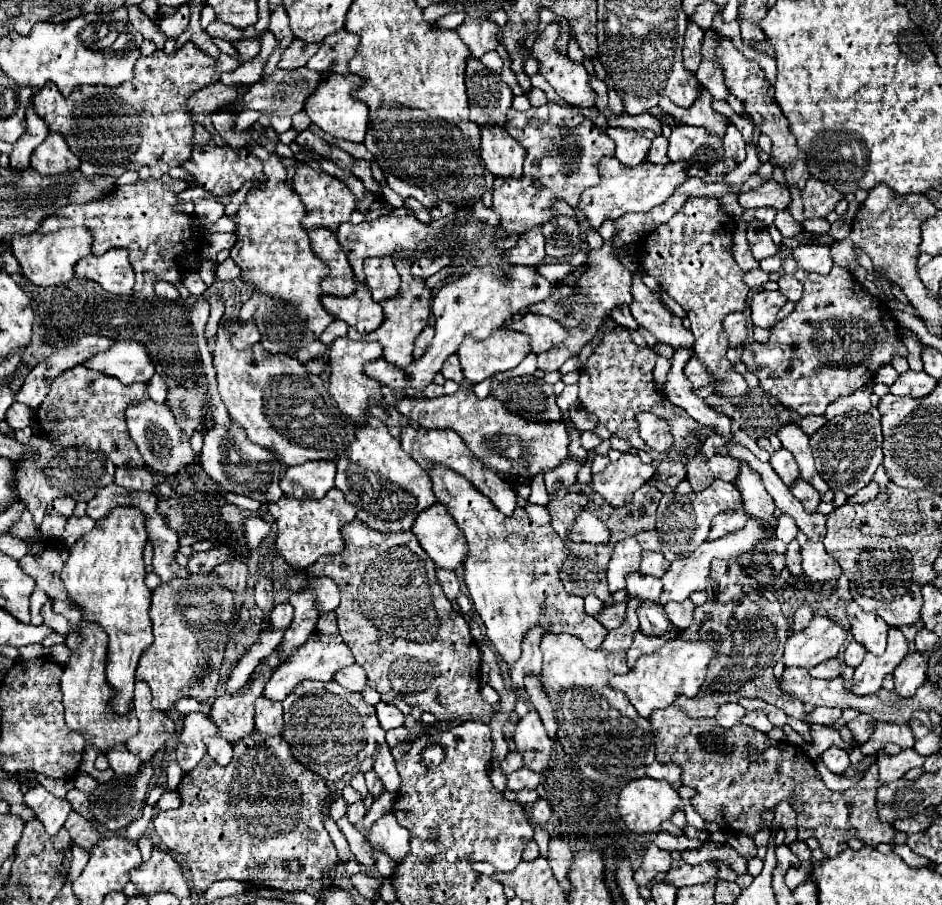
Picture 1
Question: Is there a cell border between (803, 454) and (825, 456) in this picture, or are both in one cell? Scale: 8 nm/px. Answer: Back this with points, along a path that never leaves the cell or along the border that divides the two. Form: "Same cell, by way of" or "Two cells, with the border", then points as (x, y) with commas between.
Two cells, with the border (810, 436), (810, 445), (816, 469), (822, 476), (822, 479), (829, 485), (829, 489)

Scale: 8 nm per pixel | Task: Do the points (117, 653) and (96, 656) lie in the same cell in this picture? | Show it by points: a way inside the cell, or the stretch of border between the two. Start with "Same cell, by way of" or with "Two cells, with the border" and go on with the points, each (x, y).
Two cells, with the border (83, 618), (99, 623), (109, 637), (106, 677), (116, 694), (116, 697), (111, 702), (113, 712), (125, 715), (132, 703)

